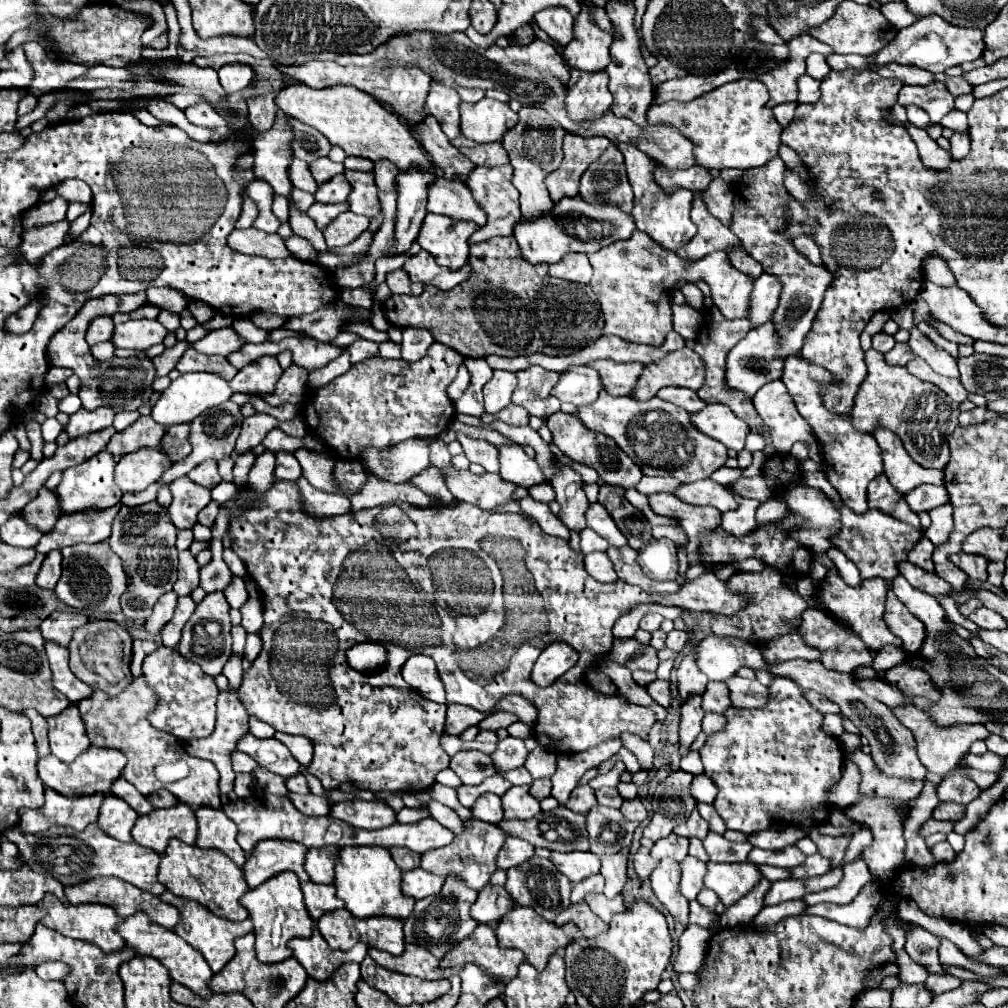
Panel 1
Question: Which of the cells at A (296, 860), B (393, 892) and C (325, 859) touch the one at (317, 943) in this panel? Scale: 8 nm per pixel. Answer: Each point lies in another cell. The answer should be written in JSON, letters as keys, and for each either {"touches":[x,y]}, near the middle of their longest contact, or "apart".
{"A":"apart","B":"apart","C":"apart"}

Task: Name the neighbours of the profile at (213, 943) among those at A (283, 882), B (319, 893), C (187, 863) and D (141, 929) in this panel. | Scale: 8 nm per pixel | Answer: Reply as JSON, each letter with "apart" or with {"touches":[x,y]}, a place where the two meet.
{"A":{"touches":[252,923]},"B":"apart","C":{"touches":[206,907]},"D":{"touches":[195,948]}}

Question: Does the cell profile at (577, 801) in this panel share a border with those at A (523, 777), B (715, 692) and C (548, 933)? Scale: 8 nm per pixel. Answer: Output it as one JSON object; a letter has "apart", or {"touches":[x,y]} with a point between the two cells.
{"A":"apart","B":"apart","C":"apart"}

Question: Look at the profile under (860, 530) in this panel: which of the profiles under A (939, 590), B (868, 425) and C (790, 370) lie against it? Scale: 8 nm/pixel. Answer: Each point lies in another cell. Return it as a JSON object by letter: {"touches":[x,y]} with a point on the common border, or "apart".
{"A":{"touches":[898,566]},"B":"apart","C":{"touches":[854,511]}}

